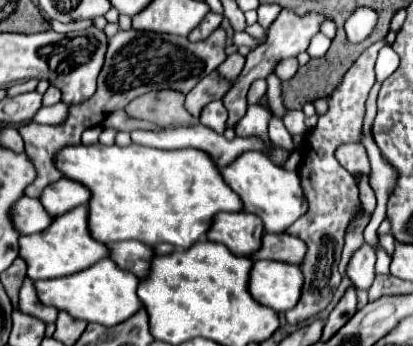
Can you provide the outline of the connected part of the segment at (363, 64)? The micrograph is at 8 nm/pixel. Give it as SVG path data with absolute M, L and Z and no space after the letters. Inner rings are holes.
M378 41L378 43L370 45L358 57L358 61L352 65L352 69L344 75L340 89L336 89L336 93L332 93L332 97L328 99L328 103L330 103L328 113L318 119L316 129L306 133L304 155L298 165L298 177L300 177L304 197L308 201L308 211L300 217L300 221L292 223L286 229L288 235L302 239L308 247L302 263L298 263L298 267L304 275L300 299L298 299L296 307L286 311L286 321L290 325L300 325L300 323L308 321L310 317L318 315L330 303L332 293L340 283L338 263L340 263L340 253L344 247L344 231L346 231L350 219L356 215L356 209L360 209L360 197L358 197L358 187L354 183L354 177L344 167L340 167L340 163L334 157L334 151L344 143L360 141L364 103L376 81L374 63L376 63L378 51L384 45L386 45L386 41Z

